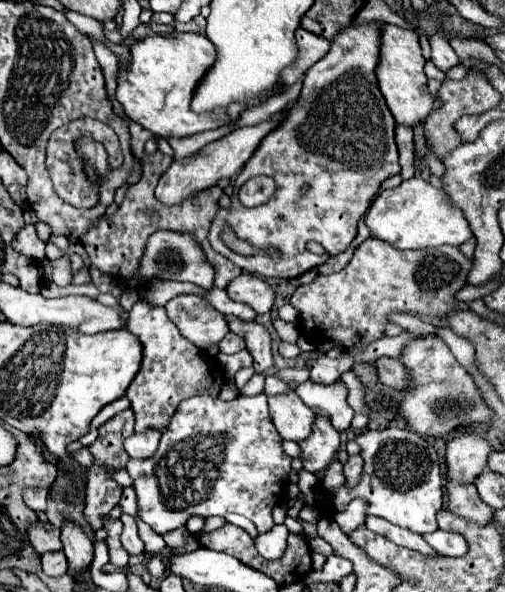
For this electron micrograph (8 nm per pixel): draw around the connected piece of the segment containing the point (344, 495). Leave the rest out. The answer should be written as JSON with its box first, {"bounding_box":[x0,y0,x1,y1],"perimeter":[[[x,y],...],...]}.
{"bounding_box":[328,429,442,535],"perimeter":[[[382,429],[364,431],[358,435],[360,455],[364,459],[364,469],[358,485],[340,485],[328,495],[332,513],[344,511],[352,499],[366,501],[366,515],[382,517],[402,529],[426,535],[438,529],[436,513],[442,509],[442,477],[438,467],[438,455],[430,439],[410,431],[410,429]]]}

